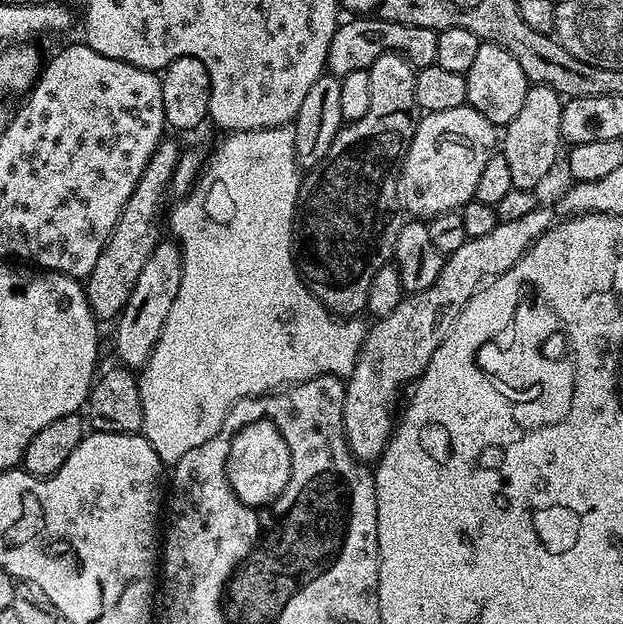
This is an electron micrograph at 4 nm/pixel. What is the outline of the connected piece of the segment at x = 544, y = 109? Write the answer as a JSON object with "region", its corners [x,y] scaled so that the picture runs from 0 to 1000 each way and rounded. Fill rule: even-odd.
{"region":[[[849,135],[844,165],[838,165],[838,178],[819,191],[819,197],[806,207],[806,244],[812,248],[812,263],[819,266],[819,287],[823,303],[859,304],[860,296],[867,296],[880,284],[880,276],[892,264],[892,250],[899,245],[902,221],[899,205],[902,204],[902,178],[905,162],[899,151],[891,149],[883,139],[875,136]]]}

